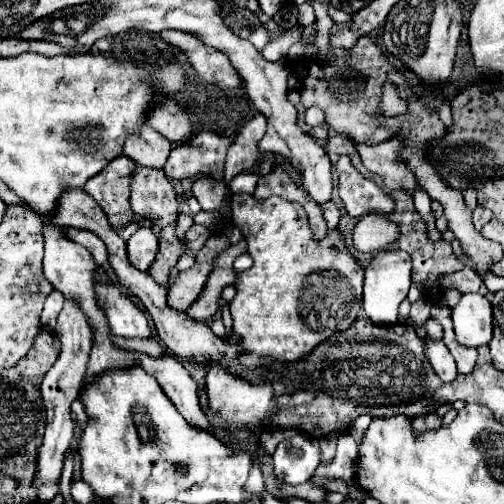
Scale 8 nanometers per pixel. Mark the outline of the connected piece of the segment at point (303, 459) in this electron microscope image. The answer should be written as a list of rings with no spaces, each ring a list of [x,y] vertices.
[[[297,434],[293,438],[283,440],[273,454],[275,474],[291,486],[309,482],[319,464],[319,444],[315,438],[309,438],[305,434]]]

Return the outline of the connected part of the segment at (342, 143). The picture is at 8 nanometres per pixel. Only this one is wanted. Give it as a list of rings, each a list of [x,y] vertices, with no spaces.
[[[336,135],[329,138],[326,152],[330,158],[333,168],[335,168],[336,164],[336,155],[349,155],[353,165],[356,163],[361,163],[361,159],[354,147],[353,142],[344,136]]]

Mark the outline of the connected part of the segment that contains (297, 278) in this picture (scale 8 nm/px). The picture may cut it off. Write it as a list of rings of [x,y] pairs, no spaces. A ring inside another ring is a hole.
[[[233,194],[231,210],[231,224],[243,230],[249,254],[253,258],[253,268],[239,274],[235,284],[237,294],[229,304],[233,316],[233,332],[239,336],[241,344],[241,352],[237,358],[243,366],[263,368],[273,362],[299,362],[303,356],[311,354],[323,340],[347,330],[357,320],[361,310],[363,268],[347,252],[339,230],[335,230],[335,234],[329,232],[325,240],[315,242],[301,204],[283,200],[279,196],[255,200],[249,194]],[[331,246],[337,246],[341,252],[333,252]]]

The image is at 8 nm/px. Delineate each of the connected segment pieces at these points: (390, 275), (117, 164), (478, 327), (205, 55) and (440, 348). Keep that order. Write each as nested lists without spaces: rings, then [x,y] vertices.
[[[381,250],[365,268],[363,310],[379,326],[397,322],[397,308],[407,298],[411,286],[411,256],[403,250]]]
[[[117,156],[99,176],[93,176],[85,184],[85,192],[93,196],[93,200],[103,208],[111,226],[115,230],[125,228],[135,220],[129,196],[131,196],[131,176],[137,170],[137,162],[129,156]]]
[[[463,294],[451,312],[455,336],[463,346],[477,348],[489,344],[493,338],[491,304],[481,294]]]
[[[163,30],[159,36],[163,42],[179,48],[189,58],[189,64],[199,78],[207,80],[209,84],[217,84],[219,88],[241,86],[237,72],[231,68],[229,58],[223,52],[215,48],[207,48],[195,36],[179,30]]]
[[[425,340],[425,356],[431,362],[435,374],[443,382],[453,382],[459,376],[457,366],[455,366],[455,358],[451,356],[449,348],[443,342],[429,342],[429,340]]]

